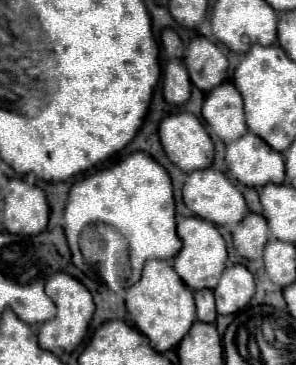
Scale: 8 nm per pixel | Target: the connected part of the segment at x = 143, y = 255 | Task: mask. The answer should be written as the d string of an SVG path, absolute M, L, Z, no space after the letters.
M142 151L129 154L124 161L109 169L101 169L83 177L72 185L64 209L66 235L76 237L90 223L104 223L114 227L126 241L122 263L142 267L146 259L174 257L182 241L176 235L176 211L170 175L164 167Z

